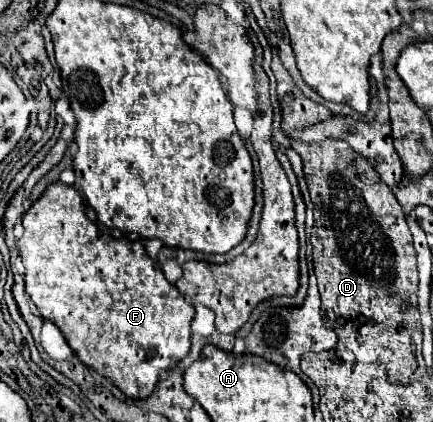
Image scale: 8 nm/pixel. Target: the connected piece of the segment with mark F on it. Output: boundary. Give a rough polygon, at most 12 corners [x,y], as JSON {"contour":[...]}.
{"contour":[[48,185],[26,291],[84,365],[146,399],[194,307],[146,239]]}

